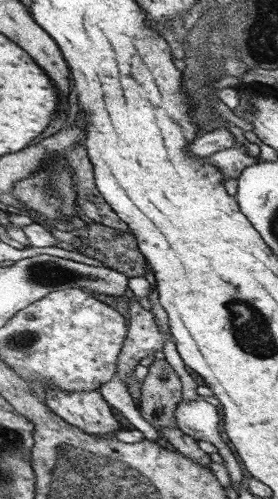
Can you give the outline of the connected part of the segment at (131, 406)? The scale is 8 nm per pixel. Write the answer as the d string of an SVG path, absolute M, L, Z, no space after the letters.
M111 379L100 384L98 391L109 406L120 411L128 422L142 433L144 439L151 440L152 442L157 441L160 432L155 430L155 428L141 417L125 384L117 379Z

